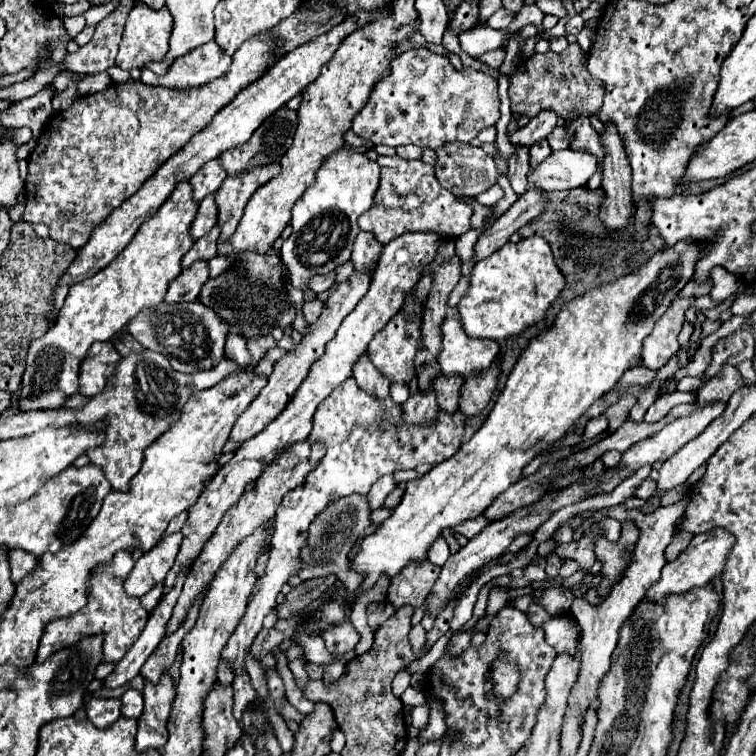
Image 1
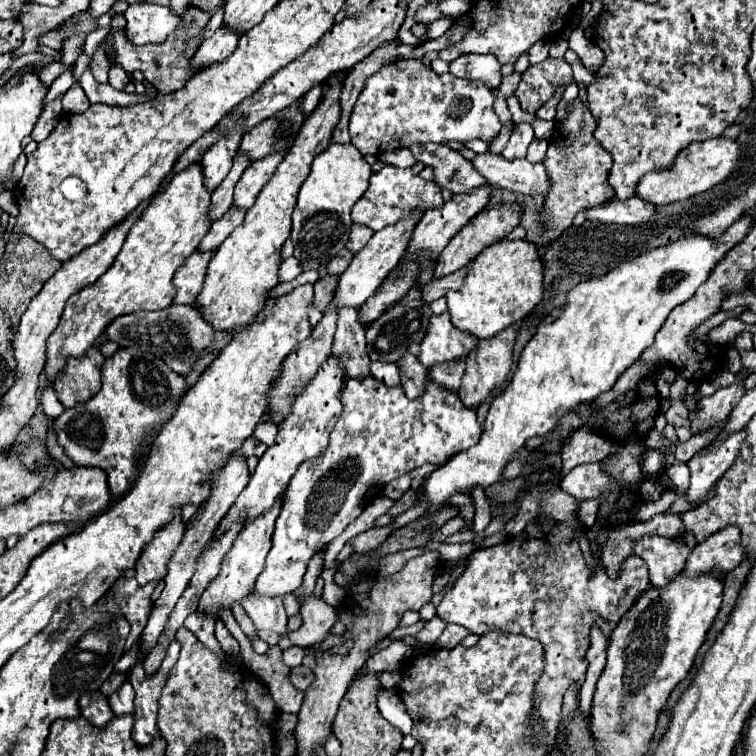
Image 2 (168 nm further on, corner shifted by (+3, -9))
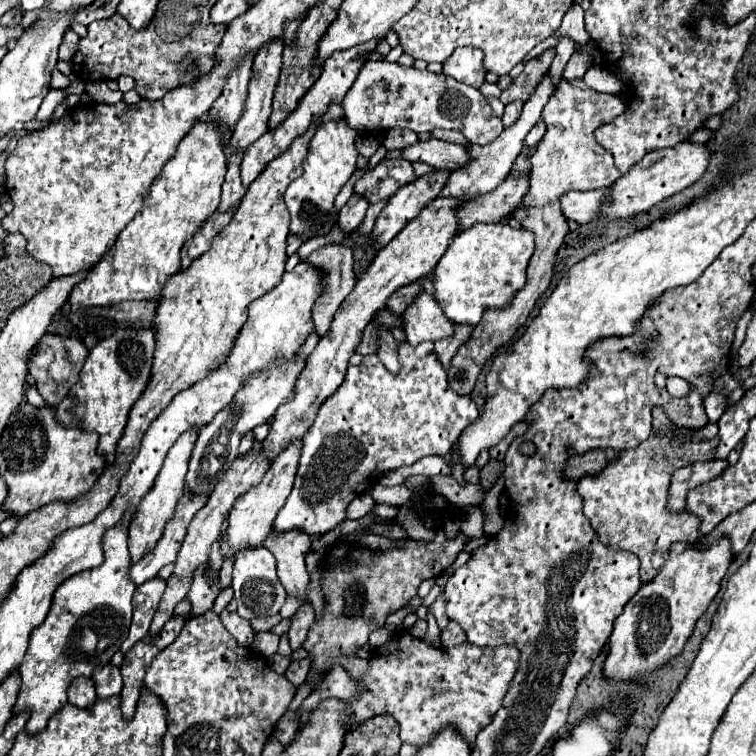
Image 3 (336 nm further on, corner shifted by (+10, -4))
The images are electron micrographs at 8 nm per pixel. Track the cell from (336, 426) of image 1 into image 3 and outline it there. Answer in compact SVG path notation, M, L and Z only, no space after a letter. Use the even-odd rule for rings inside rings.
M400 343L400 365L402 371L392 375L384 369L382 361L376 355L364 357L364 361L354 367L350 365L340 389L326 399L320 407L320 413L312 425L312 429L302 439L302 453L298 463L298 473L294 481L294 489L274 519L272 533L282 535L292 529L300 529L306 535L314 537L334 529L338 523L346 519L346 509L350 501L364 493L370 481L380 479L382 473L412 465L426 455L442 455L446 457L460 437L460 433L478 419L478 407L468 395L458 395L448 385L446 371L436 361L434 345L420 343L416 347L408 343Z

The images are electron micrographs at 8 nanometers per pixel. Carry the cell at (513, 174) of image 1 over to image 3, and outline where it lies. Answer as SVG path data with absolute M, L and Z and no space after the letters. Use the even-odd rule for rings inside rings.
M514 101L514 103L506 105L506 111L504 111L504 115L502 115L502 123L504 123L504 129L508 129L508 125L514 125L514 121L518 121L522 105L524 105L522 101Z

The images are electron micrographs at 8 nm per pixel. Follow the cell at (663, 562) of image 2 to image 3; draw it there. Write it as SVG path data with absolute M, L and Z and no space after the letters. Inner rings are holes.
M652 433L638 447L620 451L600 473L580 477L576 491L584 499L584 515L604 545L628 549L638 555L642 583L648 583L656 577L658 569L668 559L672 543L696 543L700 539L700 521L694 515L686 511L682 515L670 515L664 505L672 471L684 465L710 461L716 443L716 437L710 441L670 441L668 437Z

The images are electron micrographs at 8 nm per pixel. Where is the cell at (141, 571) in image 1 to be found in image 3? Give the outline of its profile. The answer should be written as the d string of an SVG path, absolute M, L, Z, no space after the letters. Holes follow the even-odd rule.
M190 429L190 431L186 431L184 435L178 437L178 441L168 451L164 467L154 481L154 487L142 499L138 513L136 513L136 517L130 525L130 535L128 535L128 551L130 551L132 563L138 563L144 555L148 555L156 547L160 537L164 535L164 525L172 519L172 513L178 505L178 499L184 495L184 475L188 471L188 459L190 459L194 443L196 443L196 429Z

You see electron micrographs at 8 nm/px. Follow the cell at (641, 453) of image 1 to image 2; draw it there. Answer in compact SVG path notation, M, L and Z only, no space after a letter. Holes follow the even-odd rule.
M741 370L739 376L735 378L735 382L727 388L719 388L715 394L711 396L705 396L699 400L697 404L697 412L689 414L691 418L691 430L693 434L697 432L703 432L715 424L719 424L721 420L725 420L731 410L737 406L737 402L743 398L745 394L745 386L743 386L743 380L747 378L747 374Z

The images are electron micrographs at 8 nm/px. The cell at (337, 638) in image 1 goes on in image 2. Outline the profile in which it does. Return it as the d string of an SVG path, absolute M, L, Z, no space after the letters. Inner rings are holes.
M309 594L303 600L299 600L303 624L297 632L287 634L279 640L279 646L285 650L289 646L311 646L319 644L329 636L331 626L335 624L335 608L323 602L323 598Z

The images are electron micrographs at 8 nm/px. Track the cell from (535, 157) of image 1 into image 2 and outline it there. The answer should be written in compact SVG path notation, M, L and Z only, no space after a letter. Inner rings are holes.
M535 138L535 140L529 144L529 148L527 148L527 160L529 160L529 162L543 162L547 148L549 148L549 140L537 140L537 138Z

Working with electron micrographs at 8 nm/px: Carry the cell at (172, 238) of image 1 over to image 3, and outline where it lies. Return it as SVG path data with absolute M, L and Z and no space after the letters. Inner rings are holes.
M198 121L180 141L176 155L154 179L144 209L120 231L112 249L88 273L88 277L72 289L68 297L70 311L116 305L128 299L160 299L164 283L180 269L182 245L200 231L200 225L218 209L224 175L226 157L216 129L210 123Z

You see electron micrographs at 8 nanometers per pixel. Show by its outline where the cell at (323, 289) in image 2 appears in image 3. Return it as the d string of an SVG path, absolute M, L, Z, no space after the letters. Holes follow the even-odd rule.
M338 243L338 245L326 245L314 251L306 261L312 263L322 273L326 283L322 295L316 299L312 307L312 319L314 319L316 331L320 337L324 337L324 333L328 333L330 329L334 313L340 309L342 301L354 289L354 283L356 283L356 279L352 277L354 257L350 247Z

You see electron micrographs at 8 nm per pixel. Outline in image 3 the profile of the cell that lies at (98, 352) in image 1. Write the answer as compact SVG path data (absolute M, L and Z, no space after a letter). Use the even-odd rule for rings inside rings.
M46 333L40 341L36 353L30 357L30 375L36 379L36 387L48 407L60 405L60 401L66 397L68 389L76 385L76 377L80 377L80 369L84 367L84 361L88 357L88 349L80 339L74 337L60 337Z

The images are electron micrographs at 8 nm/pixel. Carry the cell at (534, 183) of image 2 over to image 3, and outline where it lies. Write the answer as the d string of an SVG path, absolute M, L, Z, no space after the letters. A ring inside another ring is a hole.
M430 139L426 143L418 141L416 145L406 147L402 153L410 163L422 161L436 169L448 169L448 171L456 171L470 161L468 147L452 145L452 143L446 143L440 139Z

